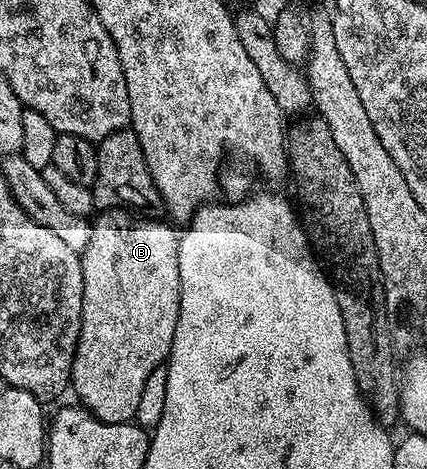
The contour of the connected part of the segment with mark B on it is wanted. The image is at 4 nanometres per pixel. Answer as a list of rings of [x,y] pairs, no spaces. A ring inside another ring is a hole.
[[[106,209],[101,214],[93,220],[90,240],[80,253],[84,273],[82,324],[70,382],[72,391],[78,394],[77,402],[100,421],[129,423],[135,418],[148,377],[169,360],[172,337],[176,337],[176,317],[180,317],[180,235],[169,222],[157,223],[157,218],[139,217],[126,209]]]

